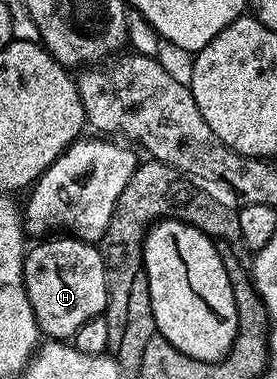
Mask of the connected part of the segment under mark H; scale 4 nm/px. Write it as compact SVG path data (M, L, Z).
M58 235L53 239L43 240L43 245L25 254L21 281L26 284L39 330L50 339L72 339L88 319L103 316L108 303L103 250L73 235Z

